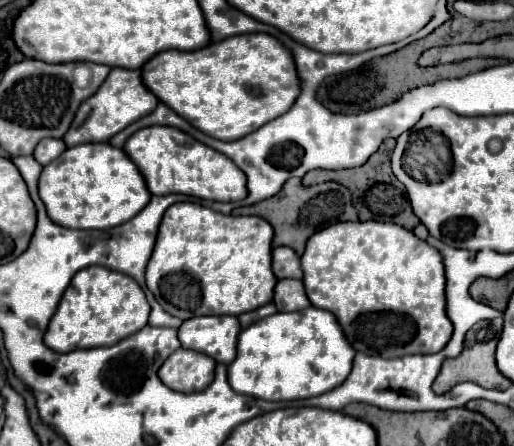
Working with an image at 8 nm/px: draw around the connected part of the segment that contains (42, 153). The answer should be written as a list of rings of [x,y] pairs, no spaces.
[[[43,138],[43,140],[37,144],[33,156],[35,156],[35,160],[37,160],[39,164],[47,166],[47,164],[53,162],[55,158],[59,158],[59,154],[63,154],[65,148],[67,148],[67,146],[65,146],[65,142],[63,142],[61,138]]]

